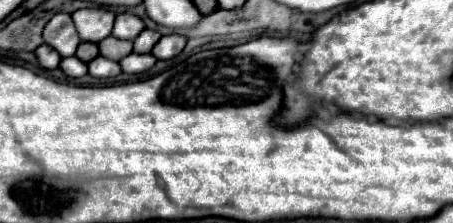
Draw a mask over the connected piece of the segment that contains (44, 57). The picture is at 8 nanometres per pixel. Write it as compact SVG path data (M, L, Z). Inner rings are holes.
M41 44L41 46L35 50L35 56L37 56L39 64L41 64L43 68L49 68L49 70L57 68L57 64L59 64L59 60L61 60L61 56L59 56L51 46L47 46L47 44Z

